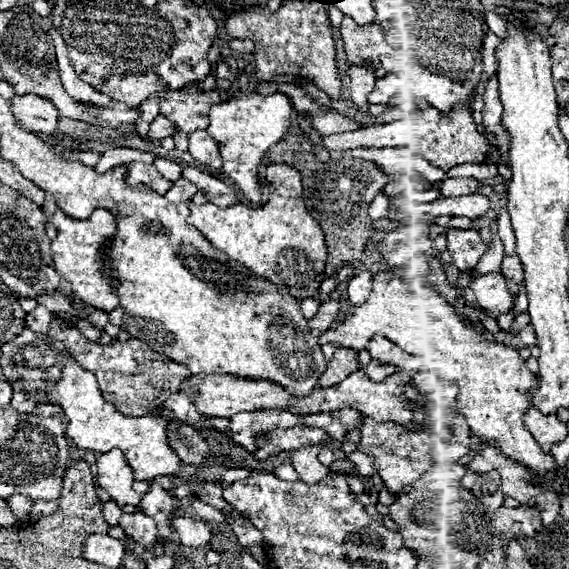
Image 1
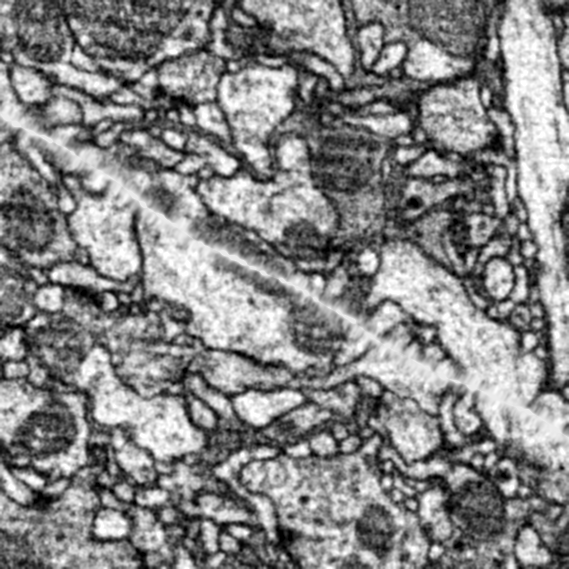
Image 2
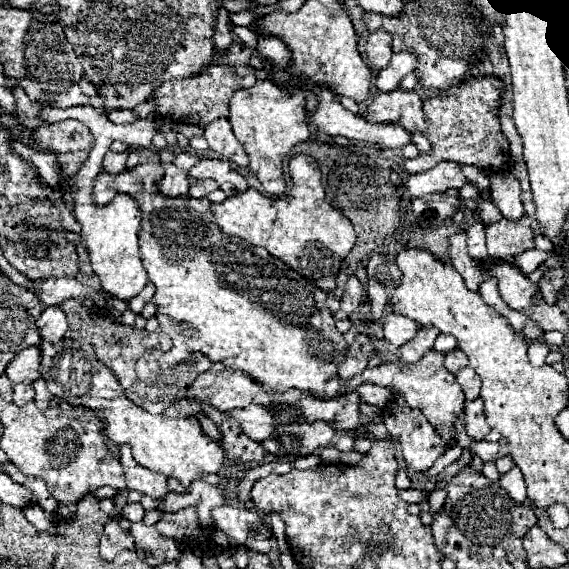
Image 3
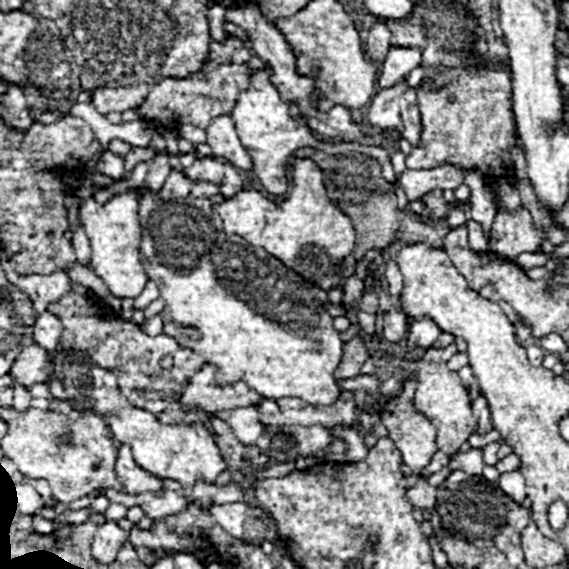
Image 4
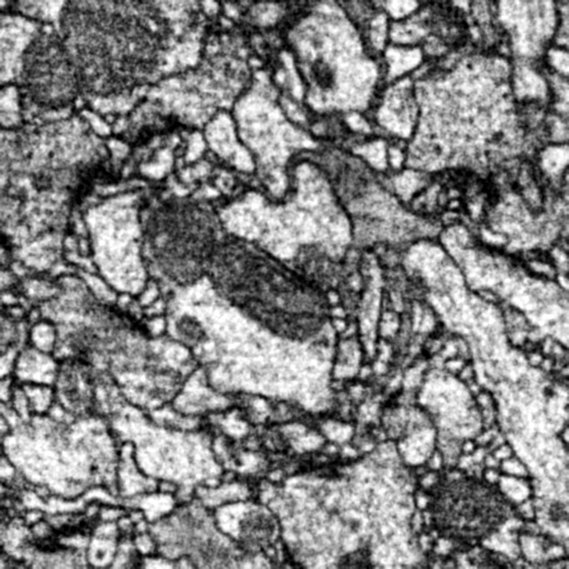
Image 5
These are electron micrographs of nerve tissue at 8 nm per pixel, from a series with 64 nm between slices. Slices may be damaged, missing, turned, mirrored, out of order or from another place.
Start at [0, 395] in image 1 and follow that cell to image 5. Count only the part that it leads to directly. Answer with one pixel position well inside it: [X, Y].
[20, 402]

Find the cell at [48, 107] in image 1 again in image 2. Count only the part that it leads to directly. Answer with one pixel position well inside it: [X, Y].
[31, 87]

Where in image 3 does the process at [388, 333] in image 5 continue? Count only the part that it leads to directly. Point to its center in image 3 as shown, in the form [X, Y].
[398, 330]

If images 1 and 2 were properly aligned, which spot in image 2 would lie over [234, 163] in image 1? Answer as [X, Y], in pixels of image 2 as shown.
[242, 133]

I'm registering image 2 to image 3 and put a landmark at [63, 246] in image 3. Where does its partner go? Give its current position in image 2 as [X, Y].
[59, 227]

